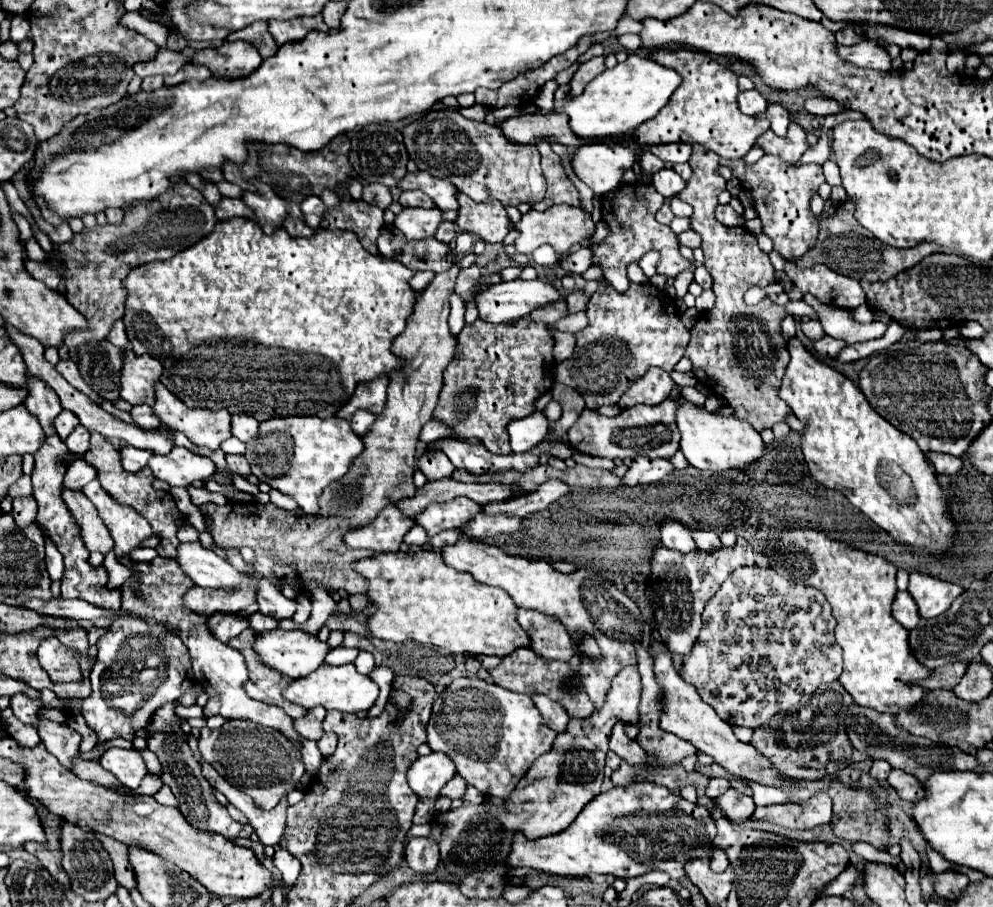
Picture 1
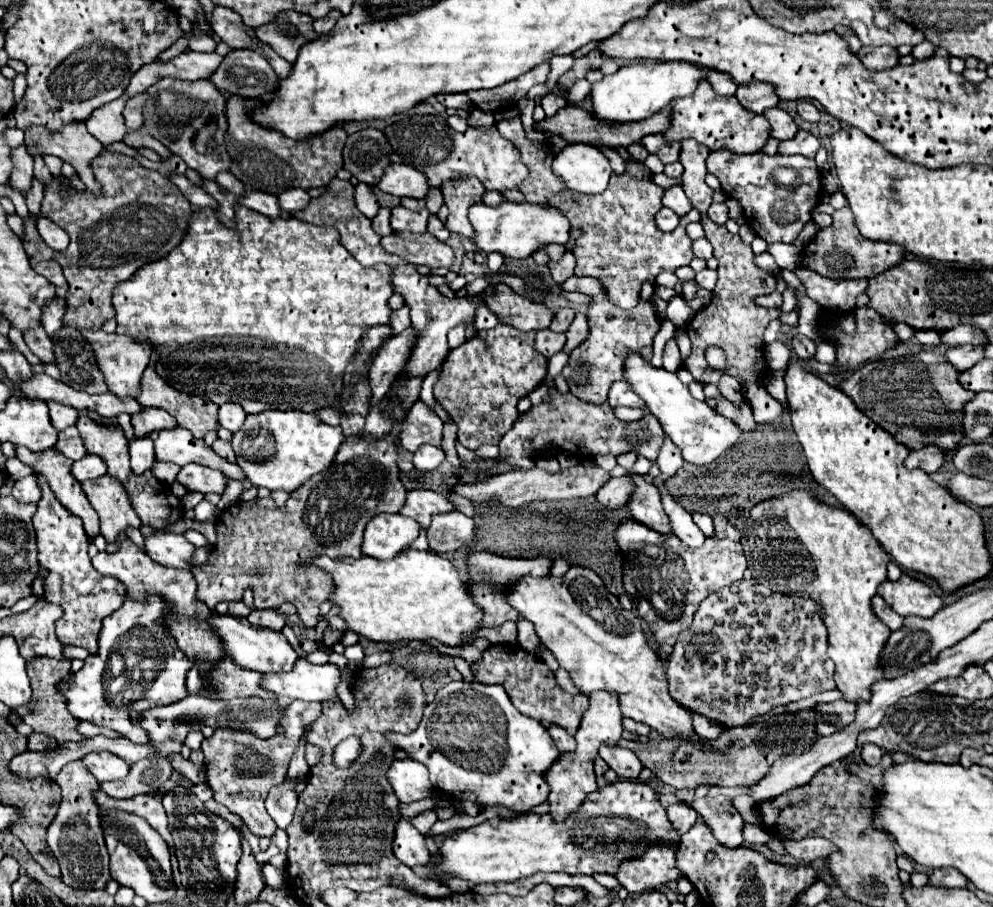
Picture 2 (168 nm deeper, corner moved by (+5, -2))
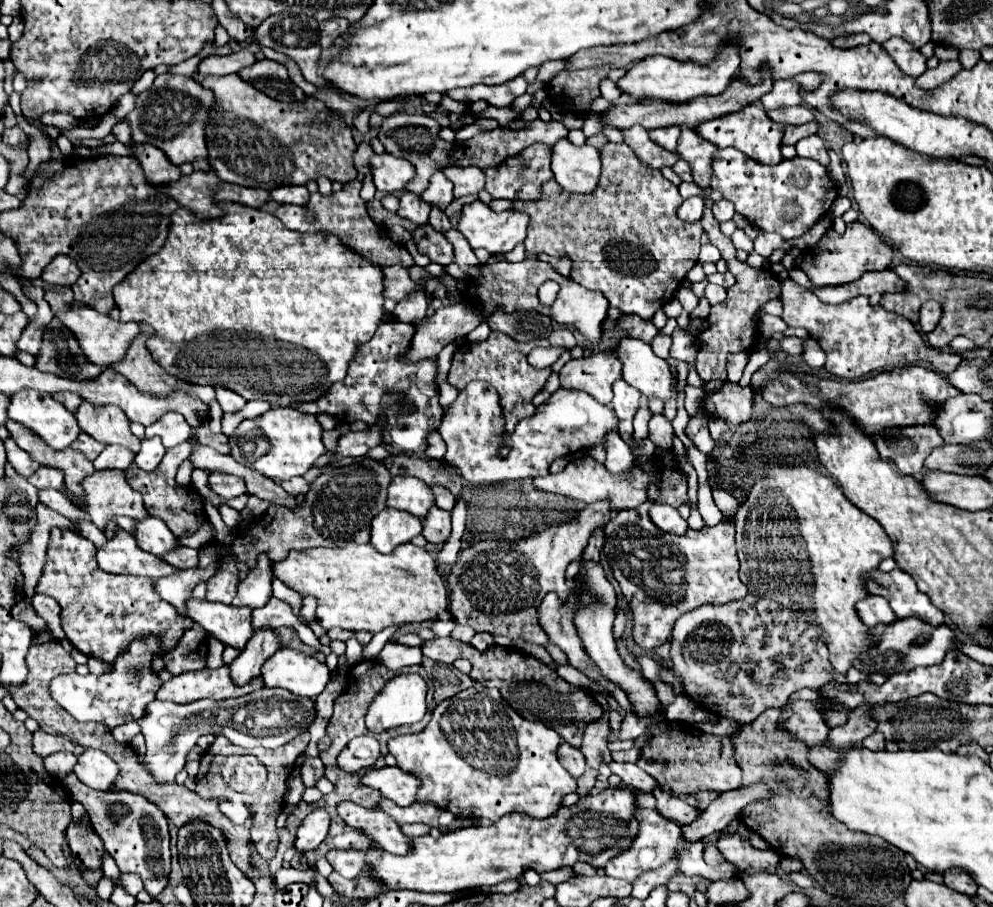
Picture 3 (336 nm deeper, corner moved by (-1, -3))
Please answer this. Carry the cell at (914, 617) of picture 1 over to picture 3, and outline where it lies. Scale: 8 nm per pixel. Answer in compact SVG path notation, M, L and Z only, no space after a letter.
M867 597L867 599L859 601L855 605L855 609L857 609L861 621L865 625L869 625L871 629L875 625L891 625L891 621L897 621L887 599L883 599L883 597Z

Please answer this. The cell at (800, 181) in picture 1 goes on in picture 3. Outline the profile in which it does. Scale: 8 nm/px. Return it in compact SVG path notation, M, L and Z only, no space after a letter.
M733 147L719 149L713 155L711 187L723 193L723 199L735 205L735 211L749 219L761 231L779 233L785 241L803 235L823 213L829 211L837 197L837 185L819 161L783 159L777 165L763 165L739 153Z

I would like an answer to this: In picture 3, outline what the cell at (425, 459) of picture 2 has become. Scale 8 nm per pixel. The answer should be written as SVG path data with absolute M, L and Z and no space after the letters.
M435 431L435 433L431 433L431 435L427 437L427 443L429 443L429 447L427 447L425 455L427 455L429 459L443 459L445 445L443 445L443 439L439 437L439 433L437 433L437 431Z

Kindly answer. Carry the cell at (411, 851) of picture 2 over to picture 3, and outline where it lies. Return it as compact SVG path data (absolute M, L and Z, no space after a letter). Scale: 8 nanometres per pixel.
M351 801L339 803L337 813L347 825L361 829L377 847L381 847L393 855L411 853L411 849L413 849L411 839L401 831L399 823L393 821L387 813L369 811Z

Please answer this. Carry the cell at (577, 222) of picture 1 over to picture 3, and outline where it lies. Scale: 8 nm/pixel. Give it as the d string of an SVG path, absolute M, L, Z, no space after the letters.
M473 201L469 205L463 205L461 211L461 219L459 219L459 231L465 235L465 239L469 241L469 245L473 249L483 247L487 249L491 255L493 253L507 253L511 251L515 245L525 243L527 237L527 227L529 227L529 219L525 217L525 213L509 209L503 213L493 211L489 205L481 203L481 201Z

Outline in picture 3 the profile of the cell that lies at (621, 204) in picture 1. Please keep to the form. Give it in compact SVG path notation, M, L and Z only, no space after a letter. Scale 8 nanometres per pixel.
M607 143L607 147L601 149L601 159L603 159L603 173L601 173L601 181L599 181L599 187L597 187L595 193L575 195L575 193L567 193L563 187L559 187L557 181L547 181L543 185L543 197L539 201L515 201L513 203L515 211L523 211L523 213L527 213L531 217L531 225L527 229L527 239L525 239L525 249L531 255L539 255L539 253L547 253L547 255L553 255L553 257L569 255L571 261L573 261L571 279L575 283L579 283L579 285L583 285L585 289L591 289L591 291L601 291L607 297L609 305L621 309L623 313L635 313L639 317L643 317L643 319L651 319L655 315L655 311L659 311L669 299L673 299L673 293L685 281L685 273L697 263L697 257L699 257L699 237L703 233L703 227L701 227L699 221L697 223L685 223L685 221L681 221L677 217L675 209L683 201L683 197L679 195L679 189L671 181L663 179L659 169L651 169L649 165L643 165L639 161L639 157L635 157L635 153L631 153L629 145L625 145L625 143L621 143L621 145Z

